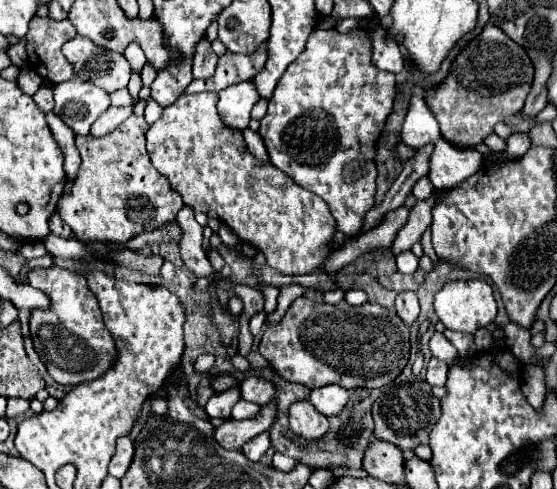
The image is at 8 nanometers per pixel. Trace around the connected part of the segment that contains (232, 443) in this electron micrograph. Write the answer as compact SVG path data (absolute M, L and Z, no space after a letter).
M270 402L268 406L264 406L260 410L260 414L256 418L248 418L242 422L232 420L232 418L226 420L222 426L218 426L214 430L214 438L226 450L240 450L240 446L244 446L244 442L248 442L256 434L266 432L272 426L274 418L276 418L276 406L274 406L274 402Z

